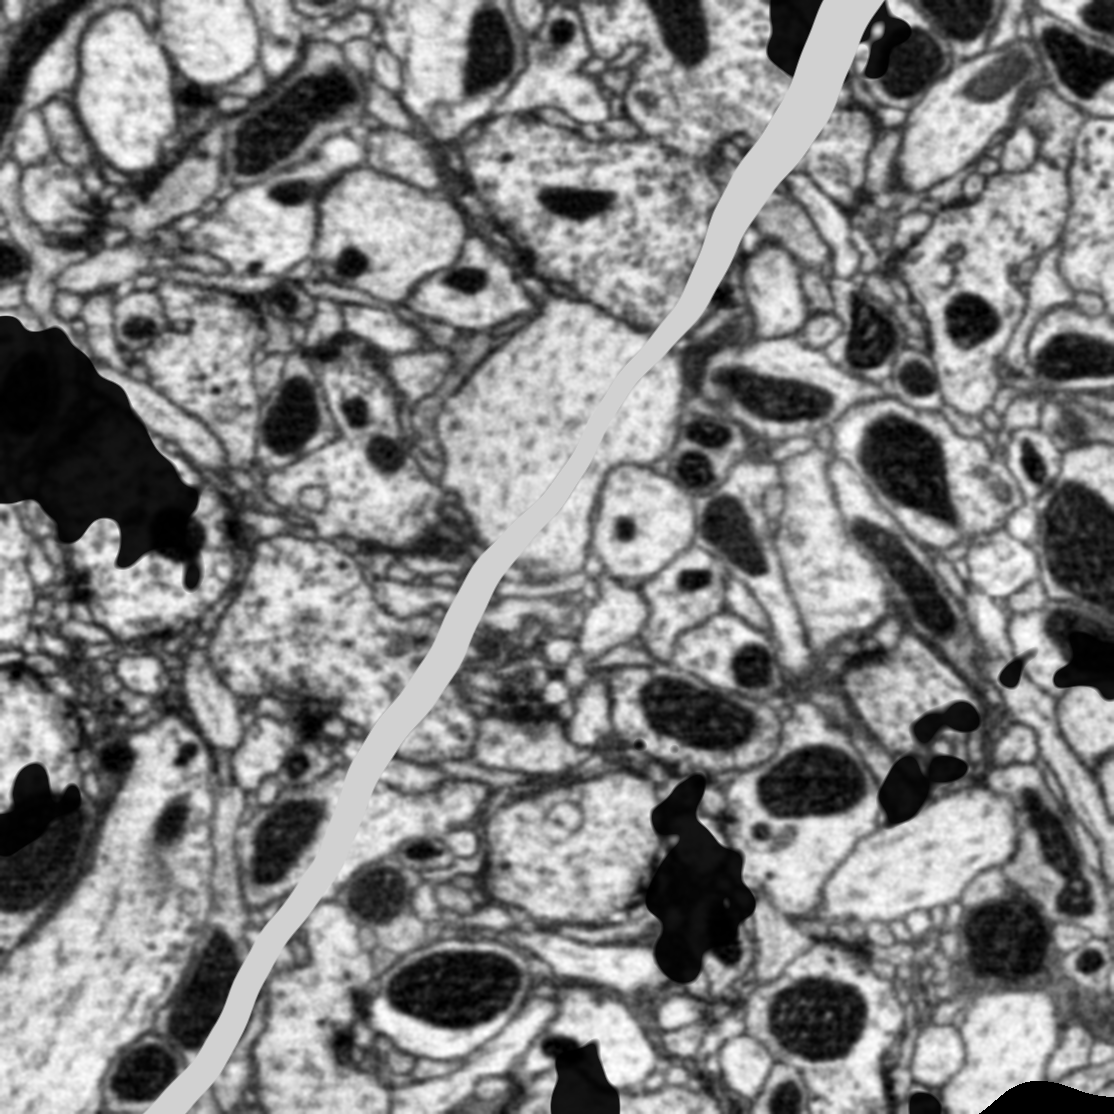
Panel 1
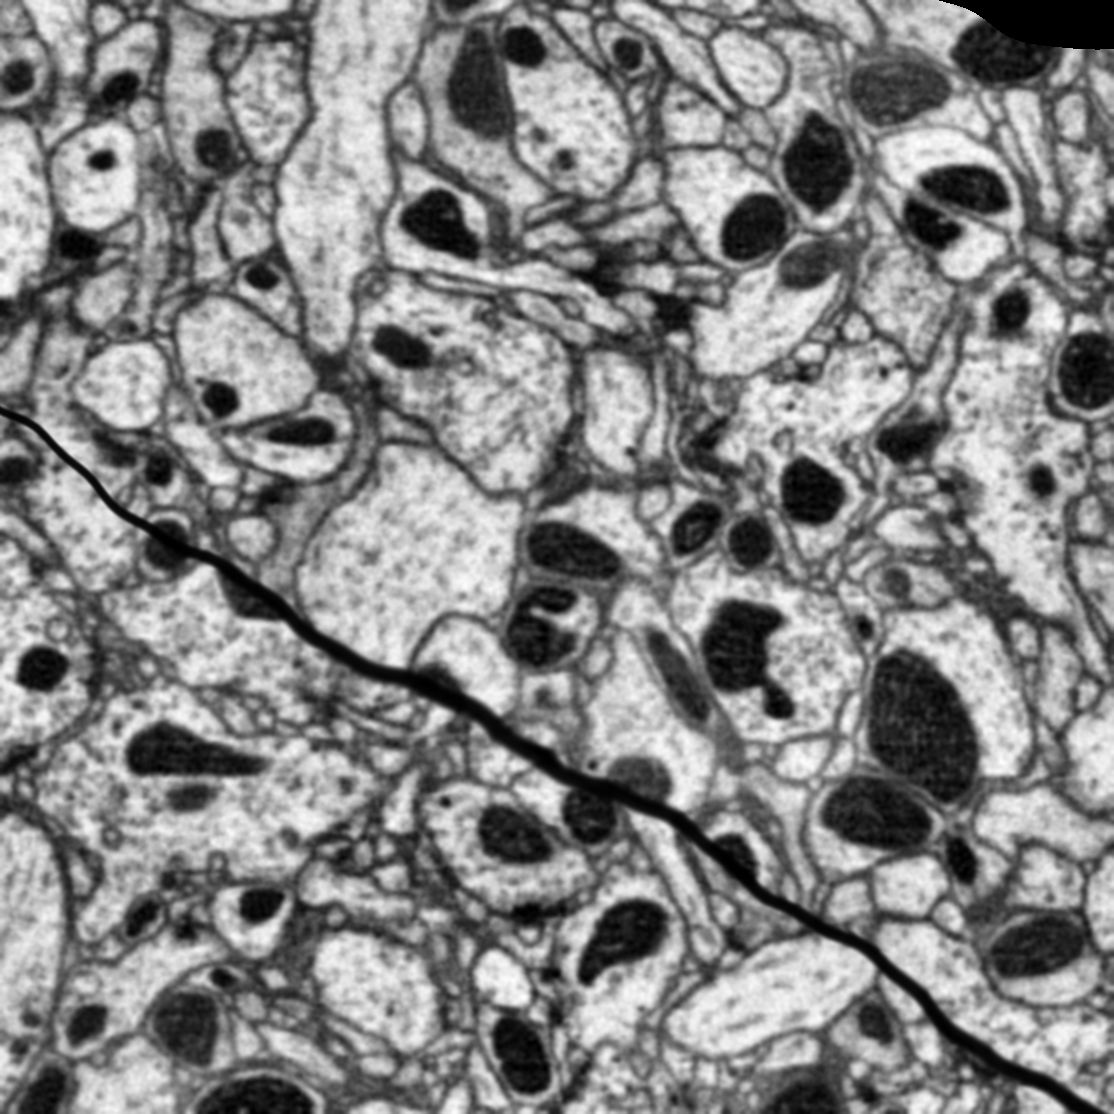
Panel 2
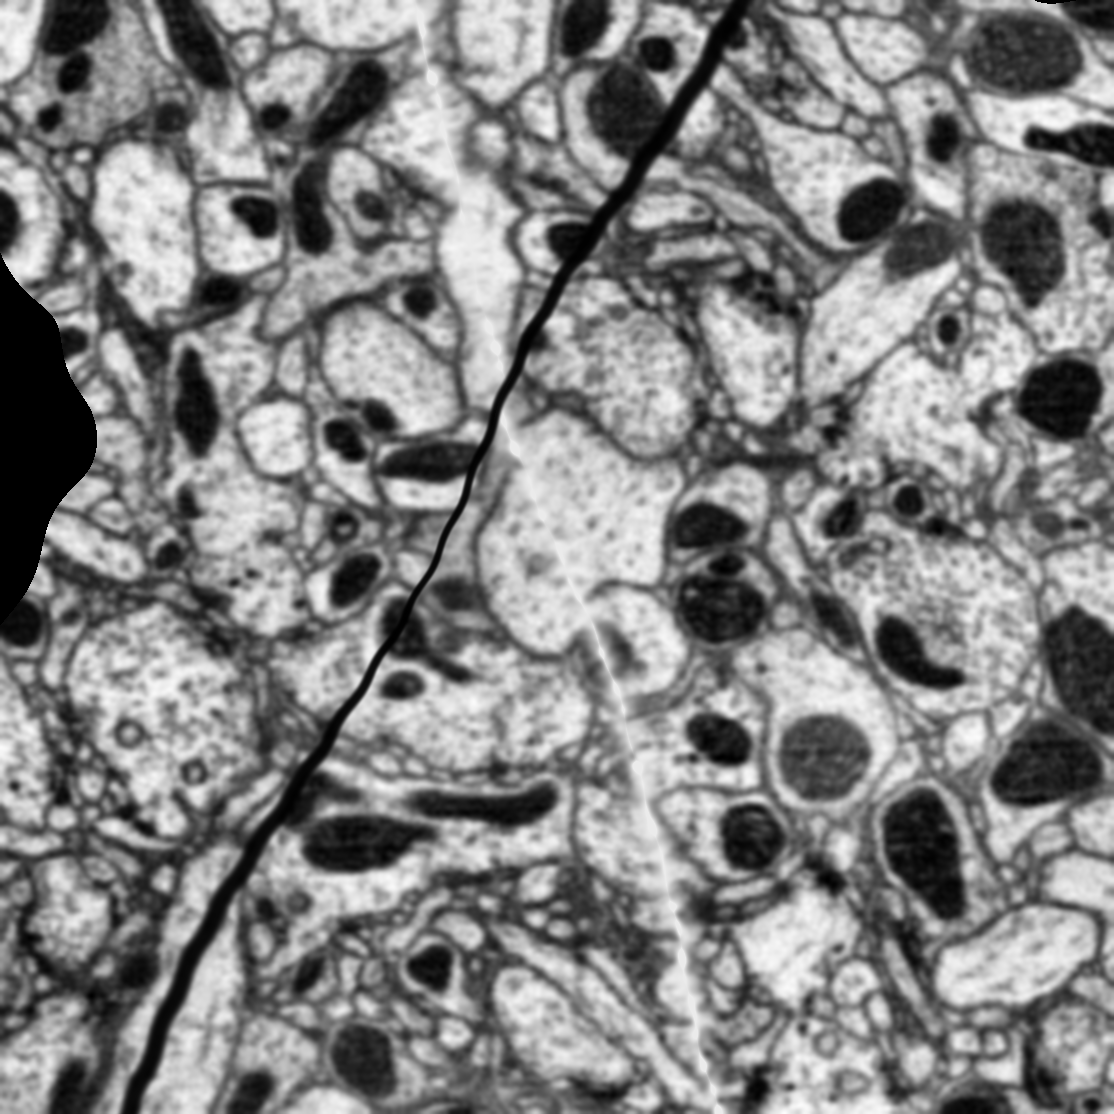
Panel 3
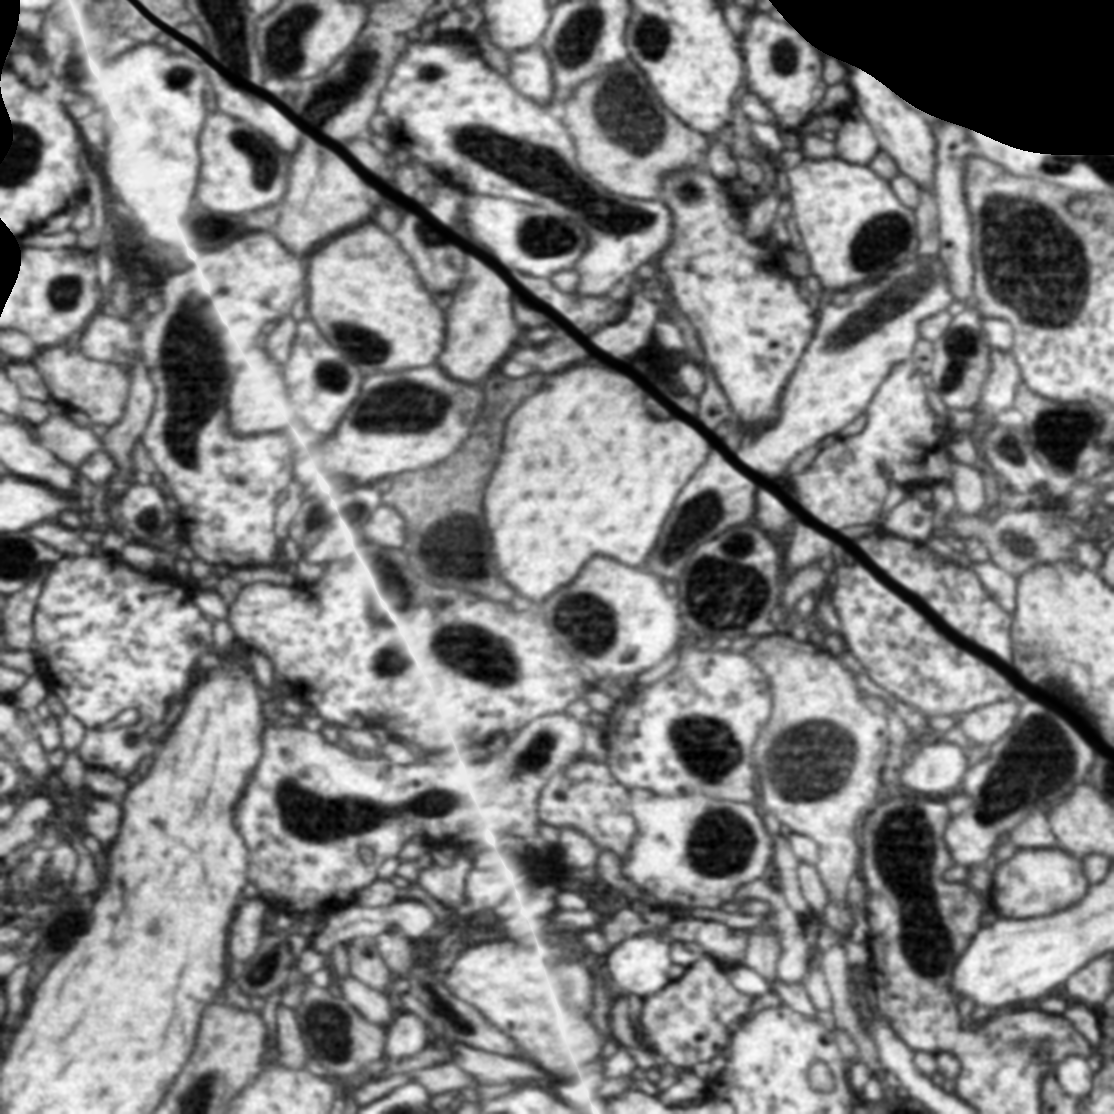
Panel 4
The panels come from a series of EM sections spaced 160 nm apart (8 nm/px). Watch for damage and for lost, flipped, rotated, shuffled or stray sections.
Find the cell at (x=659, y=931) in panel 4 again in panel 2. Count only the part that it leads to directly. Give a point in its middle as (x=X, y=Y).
(x=612, y=964)

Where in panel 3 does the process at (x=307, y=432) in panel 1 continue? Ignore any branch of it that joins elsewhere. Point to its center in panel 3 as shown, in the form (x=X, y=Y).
(x=342, y=588)

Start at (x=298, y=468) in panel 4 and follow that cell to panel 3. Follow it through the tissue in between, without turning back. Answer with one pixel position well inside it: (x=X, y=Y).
(x=314, y=521)

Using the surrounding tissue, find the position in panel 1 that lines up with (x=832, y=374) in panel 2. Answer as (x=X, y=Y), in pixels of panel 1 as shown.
(x=983, y=203)

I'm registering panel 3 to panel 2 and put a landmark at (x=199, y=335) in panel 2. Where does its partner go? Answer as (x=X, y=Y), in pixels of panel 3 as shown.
(x=364, y=374)

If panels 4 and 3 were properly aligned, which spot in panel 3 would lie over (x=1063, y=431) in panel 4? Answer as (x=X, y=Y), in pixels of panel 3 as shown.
(x=1059, y=396)

